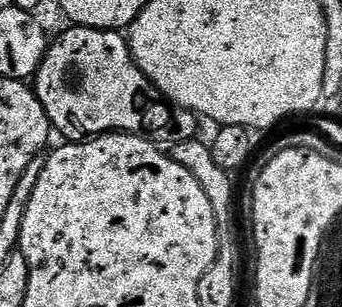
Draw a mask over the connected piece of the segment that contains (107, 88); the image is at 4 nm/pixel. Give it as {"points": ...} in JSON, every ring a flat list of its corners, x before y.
{"points":[[67,27,56,41,54,38,48,44,47,53,33,76,33,88,51,116,54,132,75,143,109,133,134,133,150,135,156,142,170,147,196,140,198,133,195,132,201,124,193,110,165,100,163,92,137,67,128,38,113,29]]}

